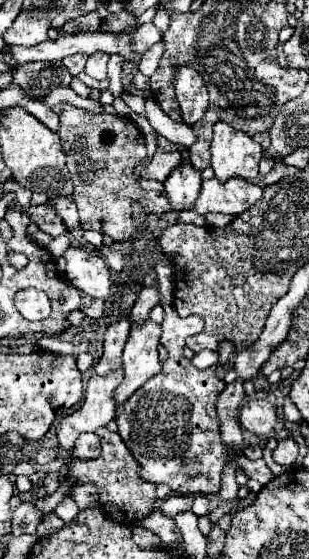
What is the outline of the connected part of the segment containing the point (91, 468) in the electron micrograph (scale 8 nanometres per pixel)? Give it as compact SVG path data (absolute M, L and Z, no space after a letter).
M98 428L96 436L102 442L102 456L96 460L72 460L68 466L70 470L68 470L66 478L72 478L74 484L92 482L98 488L98 498L100 498L102 510L118 524L132 524L154 510L156 484L140 480L136 460L128 452L126 444L122 442L118 432L110 432L108 428Z

